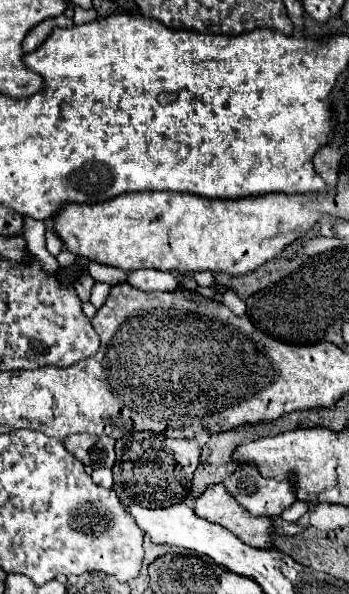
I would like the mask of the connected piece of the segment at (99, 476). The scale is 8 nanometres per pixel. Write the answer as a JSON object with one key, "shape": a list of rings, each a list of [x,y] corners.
{"shape":[[[100,468],[92,472],[92,480],[102,488],[112,488],[112,472],[108,468]]]}

